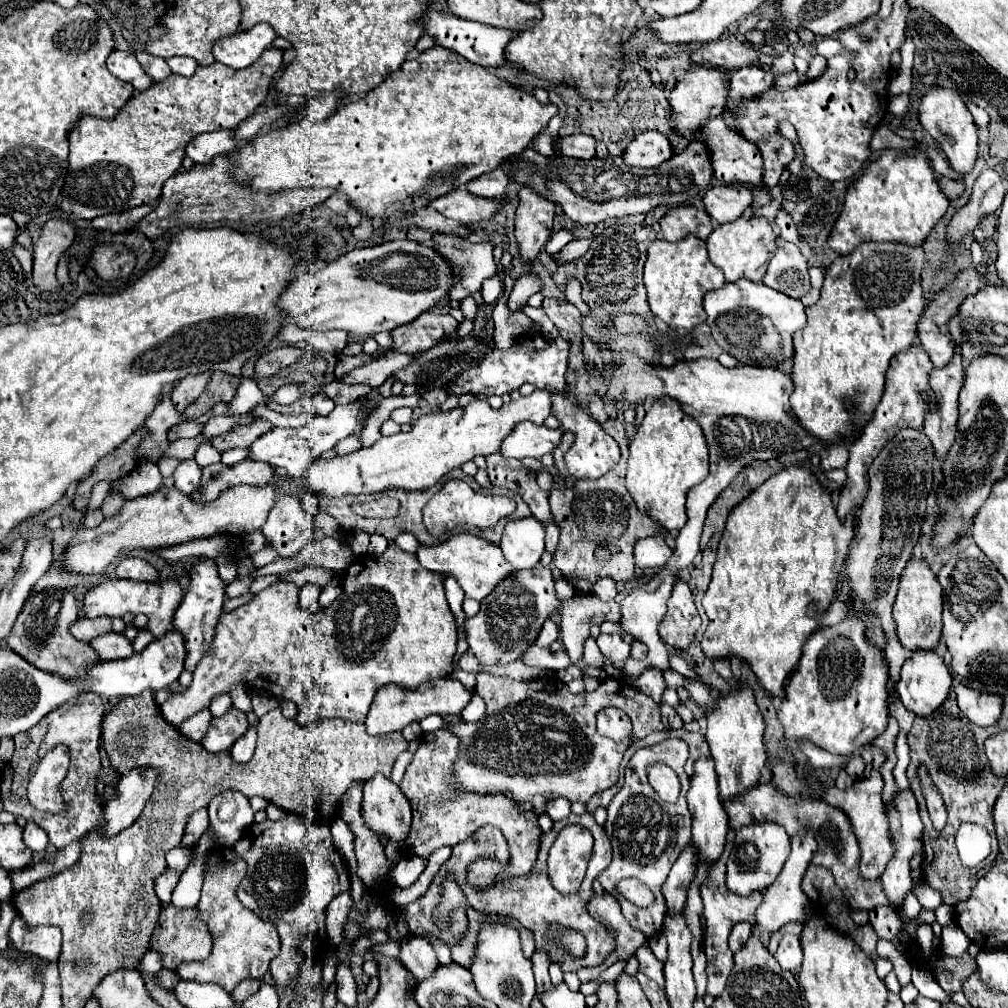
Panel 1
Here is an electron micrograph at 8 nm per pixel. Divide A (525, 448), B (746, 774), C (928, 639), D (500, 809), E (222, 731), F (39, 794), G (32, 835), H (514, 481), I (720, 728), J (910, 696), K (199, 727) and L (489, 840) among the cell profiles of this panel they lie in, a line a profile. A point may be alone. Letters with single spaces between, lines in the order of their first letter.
A
B I
C
D
E
F
G
H
J
K
L

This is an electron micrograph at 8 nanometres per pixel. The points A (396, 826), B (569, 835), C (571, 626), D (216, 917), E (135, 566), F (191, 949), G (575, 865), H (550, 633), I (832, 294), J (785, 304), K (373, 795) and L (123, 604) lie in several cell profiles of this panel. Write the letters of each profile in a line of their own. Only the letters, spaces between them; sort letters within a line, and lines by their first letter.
A K
B G
C
D
E
F
H
I
J
L

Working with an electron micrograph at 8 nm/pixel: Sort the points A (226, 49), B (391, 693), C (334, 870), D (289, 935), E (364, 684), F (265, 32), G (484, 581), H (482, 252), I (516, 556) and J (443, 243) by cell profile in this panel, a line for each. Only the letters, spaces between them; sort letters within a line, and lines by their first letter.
A F
B
C D
E
G
H J
I

